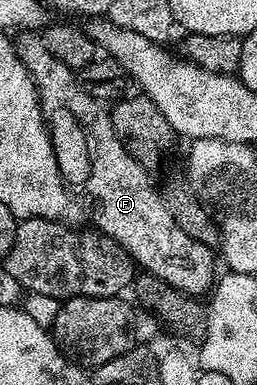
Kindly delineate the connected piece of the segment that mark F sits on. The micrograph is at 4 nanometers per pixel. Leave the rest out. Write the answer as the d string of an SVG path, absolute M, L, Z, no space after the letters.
M41 34L19 35L22 36L16 39L16 50L38 90L38 103L42 106L42 118L46 120L63 184L79 187L91 199L93 226L119 243L145 274L160 277L160 281L185 295L205 296L216 282L215 252L188 237L188 233L172 221L165 198L150 180L151 174L126 152L112 125L109 110L84 93L75 68L56 61L56 57L44 49Z

